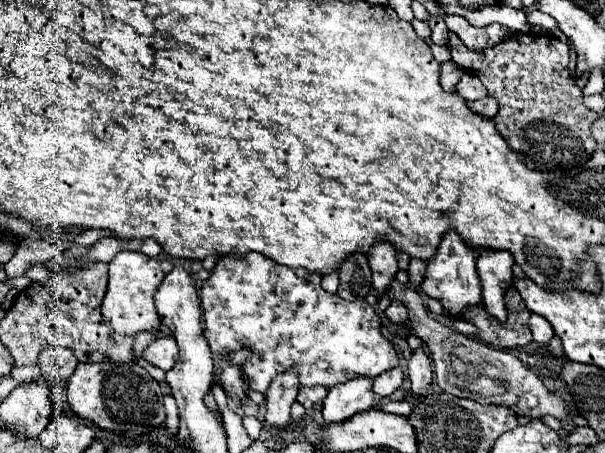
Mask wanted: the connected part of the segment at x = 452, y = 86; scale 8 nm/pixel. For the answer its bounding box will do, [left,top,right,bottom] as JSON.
[440,60,463,92]

